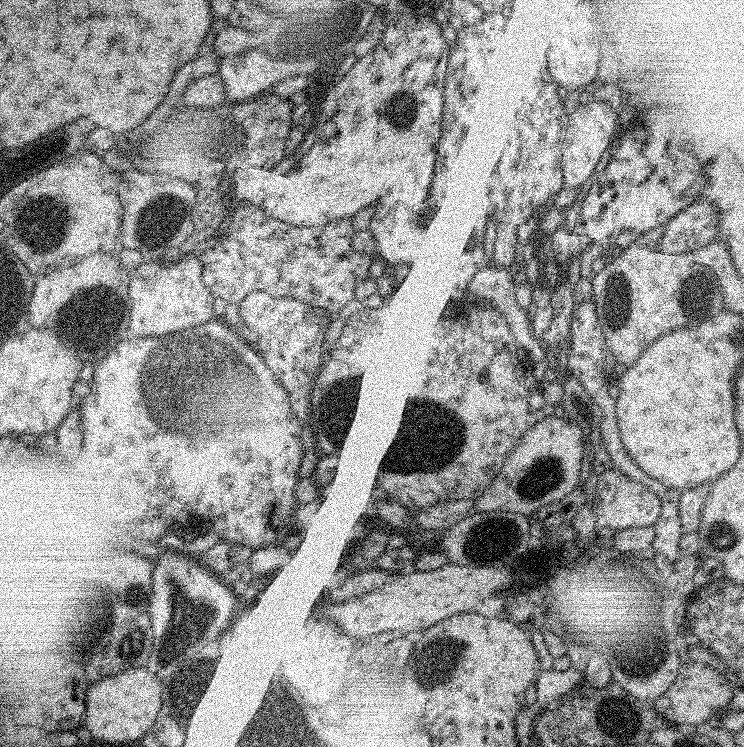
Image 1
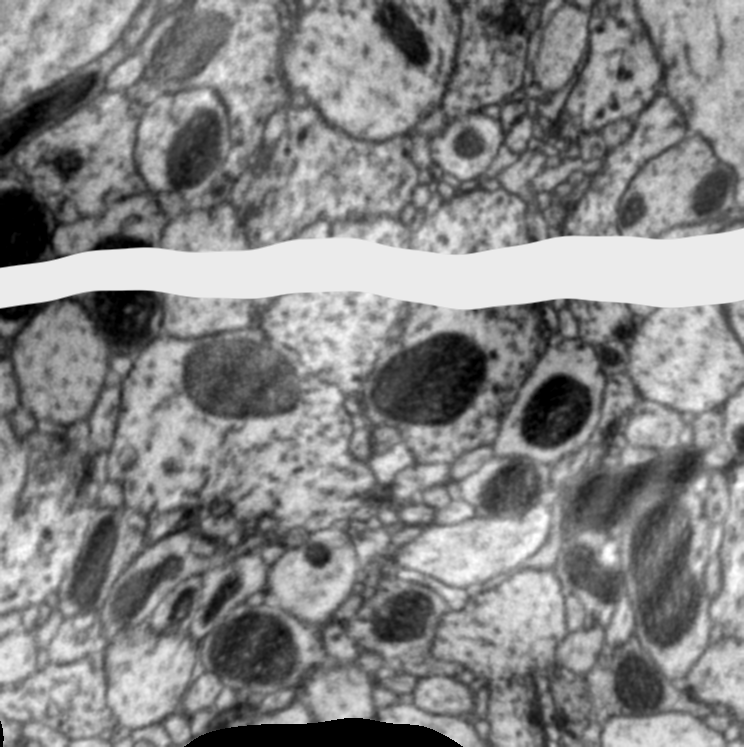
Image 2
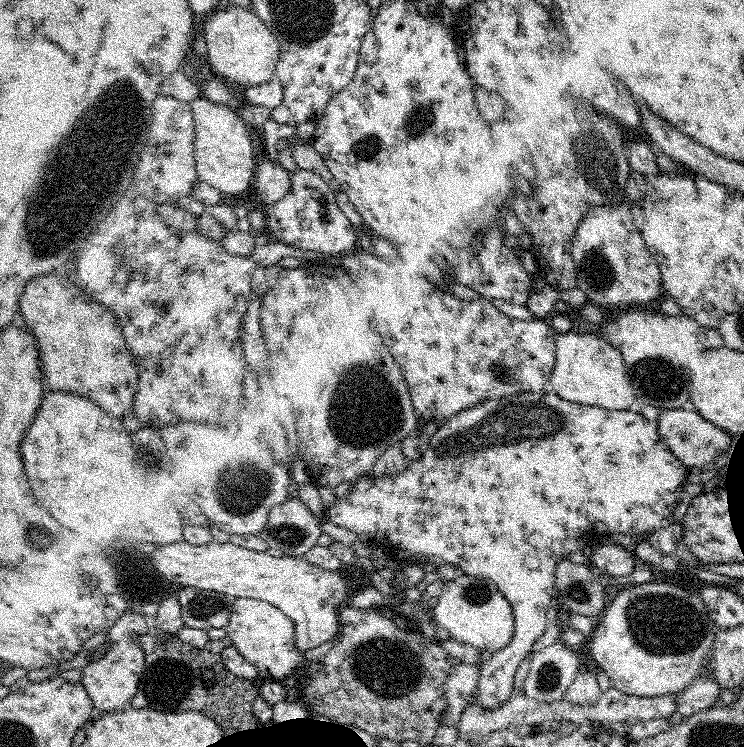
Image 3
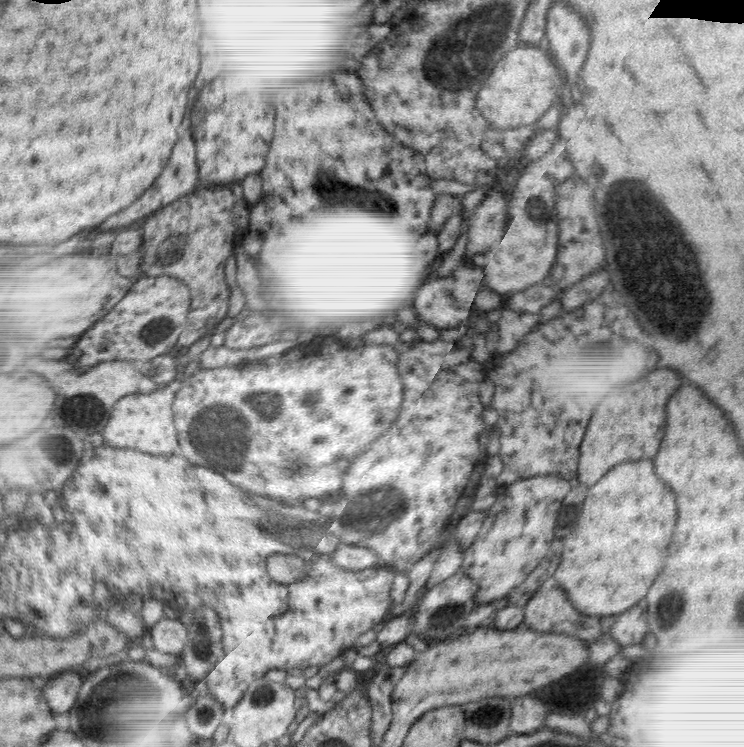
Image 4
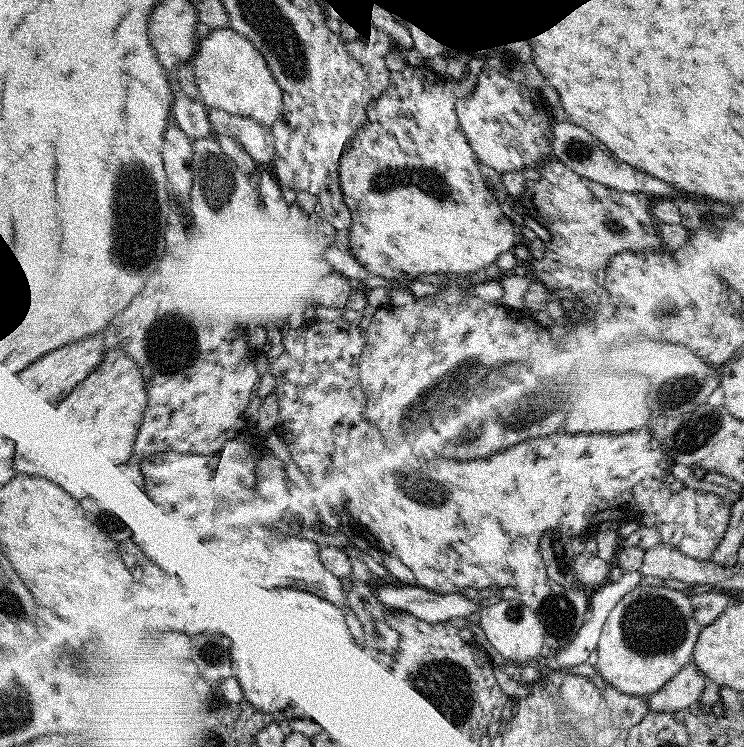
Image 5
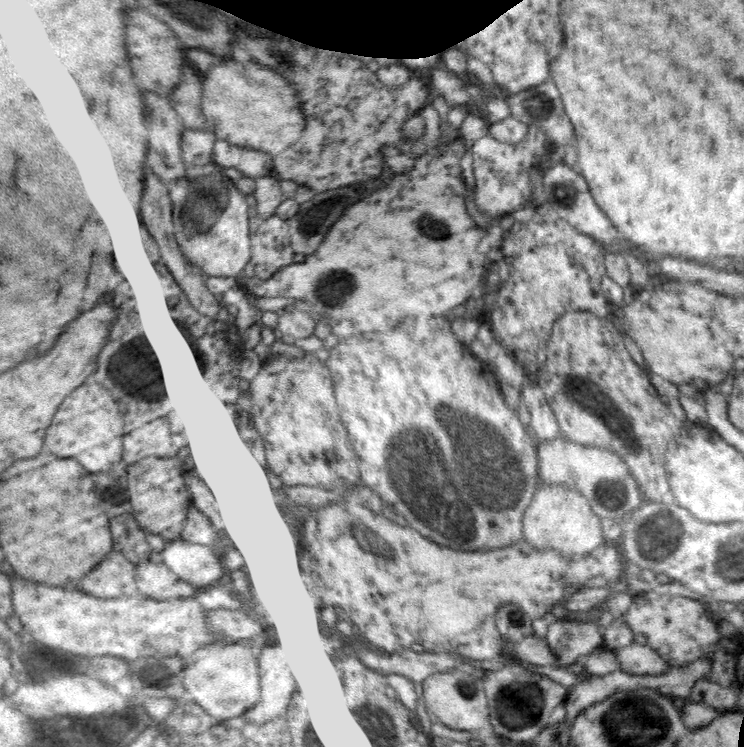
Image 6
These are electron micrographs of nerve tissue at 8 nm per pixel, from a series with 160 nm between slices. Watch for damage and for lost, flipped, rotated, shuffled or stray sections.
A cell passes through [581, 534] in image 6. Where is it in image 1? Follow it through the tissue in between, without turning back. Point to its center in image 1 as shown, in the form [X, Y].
[162, 298]

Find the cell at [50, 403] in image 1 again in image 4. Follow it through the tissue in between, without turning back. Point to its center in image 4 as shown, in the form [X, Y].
[4, 408]

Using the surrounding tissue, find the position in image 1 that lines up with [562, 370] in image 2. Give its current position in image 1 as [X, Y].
[544, 439]

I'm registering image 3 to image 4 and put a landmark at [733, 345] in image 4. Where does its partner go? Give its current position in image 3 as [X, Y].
[1, 254]

